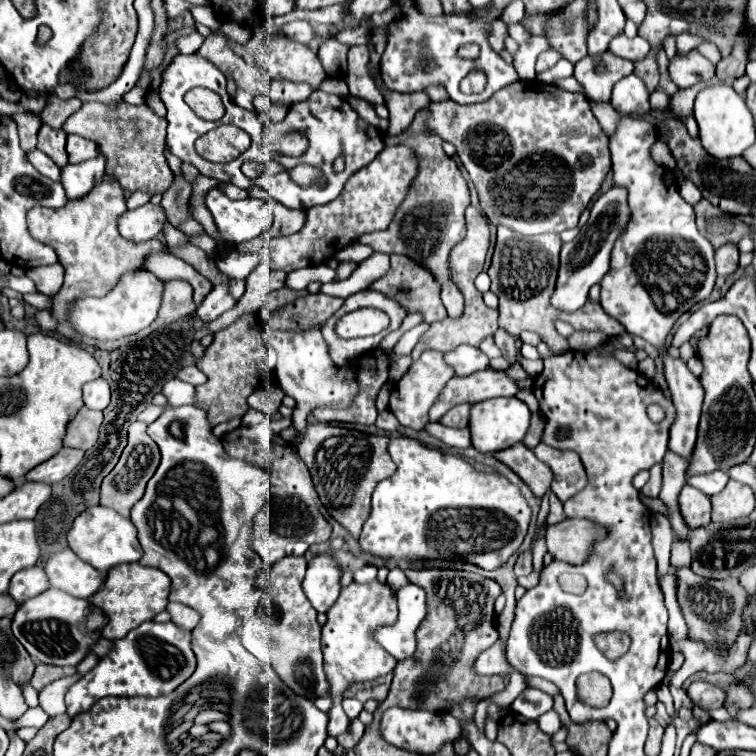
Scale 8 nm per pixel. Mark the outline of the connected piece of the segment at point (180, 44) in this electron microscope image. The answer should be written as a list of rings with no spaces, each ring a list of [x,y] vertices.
[[[194,31],[194,33],[190,33],[190,35],[184,35],[184,37],[178,37],[176,39],[176,49],[182,53],[182,55],[192,55],[192,53],[196,53],[198,49],[200,49],[200,45],[204,43],[204,37],[198,33],[198,31]]]

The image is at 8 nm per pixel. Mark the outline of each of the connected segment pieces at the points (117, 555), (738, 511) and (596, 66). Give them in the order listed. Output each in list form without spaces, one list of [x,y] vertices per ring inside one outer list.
[[[92,507],[80,517],[76,517],[72,529],[68,531],[68,545],[74,553],[78,553],[86,563],[100,571],[108,571],[114,565],[120,563],[134,563],[142,557],[142,547],[136,539],[136,527],[132,525],[130,519],[122,517],[110,507]]]
[[[728,481],[726,489],[712,495],[712,521],[734,521],[754,511],[754,491],[738,481]]]
[[[610,51],[600,55],[588,55],[574,67],[574,77],[584,85],[586,95],[594,101],[610,101],[610,93],[616,81],[630,75],[634,63],[622,59]]]

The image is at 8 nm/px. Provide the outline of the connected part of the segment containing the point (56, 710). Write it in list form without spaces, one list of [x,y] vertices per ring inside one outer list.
[[[62,677],[50,685],[46,685],[42,691],[40,691],[40,707],[50,715],[62,715],[66,713],[66,705],[64,705],[64,695],[66,695],[66,689],[74,683],[72,677]]]

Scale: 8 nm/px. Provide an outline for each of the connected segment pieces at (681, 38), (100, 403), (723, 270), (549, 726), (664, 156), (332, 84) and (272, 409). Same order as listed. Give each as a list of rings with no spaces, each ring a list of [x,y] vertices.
[[[683,33],[676,37],[677,54],[684,55],[694,49],[697,45],[700,45],[703,39],[690,35],[689,33]]]
[[[102,377],[84,385],[84,405],[88,409],[104,411],[110,405],[110,395],[110,385]]]
[[[724,245],[716,249],[716,273],[718,277],[728,277],[738,269],[738,247]]]
[[[548,711],[548,713],[538,717],[538,725],[546,735],[554,735],[560,729],[560,719],[558,719],[558,715],[554,711]]]
[[[658,141],[654,147],[652,147],[652,157],[656,157],[656,161],[660,161],[660,165],[668,167],[668,169],[674,169],[676,167],[676,161],[668,149],[668,145],[664,141]]]
[[[328,77],[328,79],[324,79],[324,83],[320,85],[320,89],[324,89],[326,93],[334,93],[338,97],[348,97],[350,95],[346,81],[340,79],[340,77]]]
[[[258,387],[250,397],[248,397],[248,405],[252,409],[258,409],[262,413],[266,413],[268,417],[278,413],[278,407],[282,405],[282,397],[284,391],[280,387]]]

